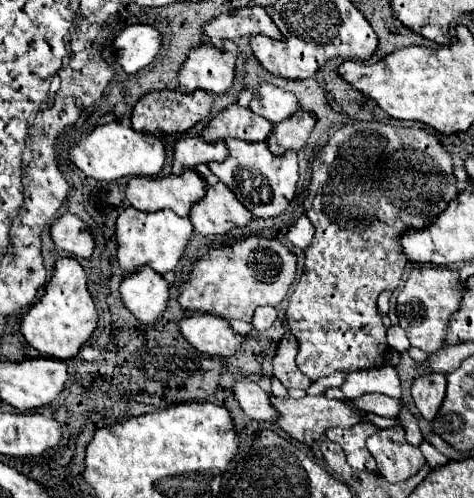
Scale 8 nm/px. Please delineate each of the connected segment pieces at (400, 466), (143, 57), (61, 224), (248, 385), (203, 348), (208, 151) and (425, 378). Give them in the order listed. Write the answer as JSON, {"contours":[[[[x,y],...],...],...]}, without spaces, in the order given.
{"contours":[[[[395,424],[367,438],[367,450],[377,460],[377,470],[387,482],[403,482],[425,464],[423,454],[405,440],[405,430]]],[[[133,24],[115,36],[113,48],[117,54],[117,64],[127,74],[135,74],[157,56],[161,48],[161,34],[153,26]]],[[[71,212],[61,214],[53,222],[49,234],[51,234],[51,240],[57,248],[73,254],[77,260],[89,258],[93,254],[95,240],[89,232],[89,226]]],[[[239,380],[235,382],[231,388],[233,398],[239,402],[239,408],[253,420],[265,420],[271,422],[275,420],[279,414],[273,410],[273,406],[269,404],[267,392],[261,390],[255,382],[249,380]]],[[[207,314],[181,318],[177,326],[183,338],[195,350],[209,354],[209,356],[221,356],[221,358],[233,356],[243,342],[249,342],[249,338],[235,334],[227,320],[213,318]]],[[[179,138],[173,144],[173,174],[181,174],[197,164],[221,162],[227,158],[227,148],[223,142],[203,142],[201,138]]],[[[419,374],[411,386],[413,402],[419,414],[431,422],[445,398],[445,376],[443,374]]]]}

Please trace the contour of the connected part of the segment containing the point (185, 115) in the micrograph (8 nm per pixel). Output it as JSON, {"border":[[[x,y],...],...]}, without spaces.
{"border":[[[159,90],[159,92],[147,92],[141,96],[133,108],[131,114],[131,128],[137,132],[147,132],[147,134],[181,134],[189,128],[193,128],[197,122],[209,116],[211,112],[213,98],[211,94],[203,90],[195,90],[191,94],[181,94],[179,90]]]}

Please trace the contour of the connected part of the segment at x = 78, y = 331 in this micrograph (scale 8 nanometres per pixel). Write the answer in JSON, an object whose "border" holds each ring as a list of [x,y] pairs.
{"border":[[[57,258],[53,276],[45,288],[45,296],[21,316],[23,338],[43,356],[67,360],[81,350],[83,342],[93,334],[95,326],[97,310],[91,294],[87,292],[87,276],[81,264],[75,258]]]}

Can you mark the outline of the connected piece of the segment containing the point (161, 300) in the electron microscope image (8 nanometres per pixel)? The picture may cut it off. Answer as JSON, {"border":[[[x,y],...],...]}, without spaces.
{"border":[[[149,266],[129,274],[121,286],[121,300],[129,312],[143,324],[153,324],[165,312],[165,302],[169,298],[169,284],[163,276]]]}

